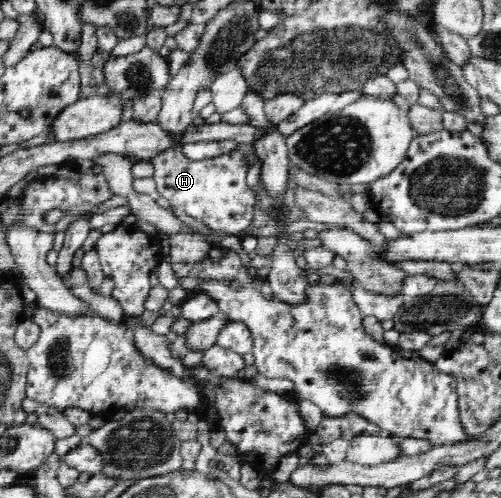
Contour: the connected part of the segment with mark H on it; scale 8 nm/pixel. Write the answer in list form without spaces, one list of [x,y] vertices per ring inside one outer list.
[[[181,147],[169,148],[149,160],[154,166],[156,195],[163,196],[174,209],[183,210],[205,226],[230,235],[247,228],[255,216],[255,192],[245,181],[250,168],[248,161],[238,150],[206,160],[189,161]]]

